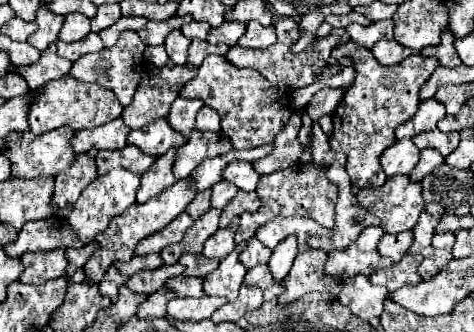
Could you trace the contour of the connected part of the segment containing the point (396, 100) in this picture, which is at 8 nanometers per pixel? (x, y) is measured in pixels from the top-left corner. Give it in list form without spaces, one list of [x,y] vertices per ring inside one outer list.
[[[350,40],[346,44],[336,46],[332,50],[332,56],[352,56],[358,76],[350,86],[350,90],[344,92],[342,102],[332,114],[334,132],[330,136],[330,148],[346,154],[346,172],[354,186],[358,188],[382,186],[386,174],[382,174],[380,154],[396,142],[394,136],[396,126],[400,126],[410,116],[414,116],[414,110],[418,108],[420,102],[418,88],[436,70],[438,60],[412,54],[410,58],[394,66],[382,66],[370,54],[368,48],[362,48]]]

